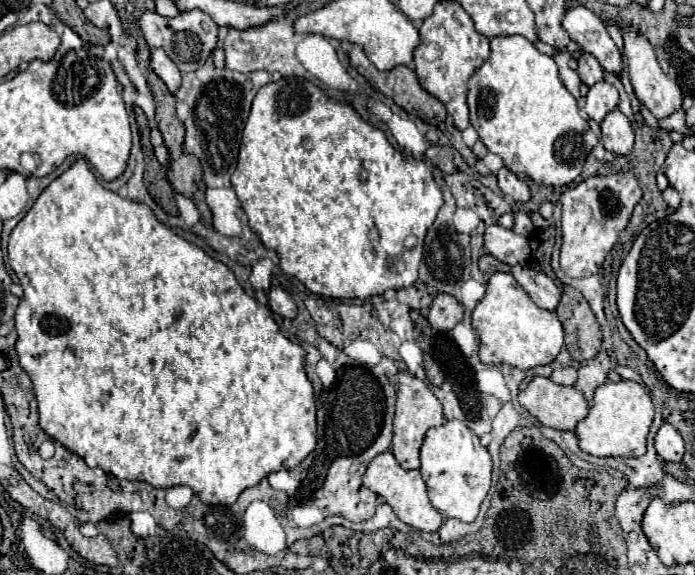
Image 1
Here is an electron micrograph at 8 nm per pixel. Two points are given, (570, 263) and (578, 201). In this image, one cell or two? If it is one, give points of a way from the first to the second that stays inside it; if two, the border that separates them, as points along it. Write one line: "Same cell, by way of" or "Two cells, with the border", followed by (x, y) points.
Same cell, by way of (578, 230)

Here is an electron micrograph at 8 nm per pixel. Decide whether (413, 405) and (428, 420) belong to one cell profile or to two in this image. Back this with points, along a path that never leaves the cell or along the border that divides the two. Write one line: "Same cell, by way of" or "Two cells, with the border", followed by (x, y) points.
Same cell, by way of (416, 416)

